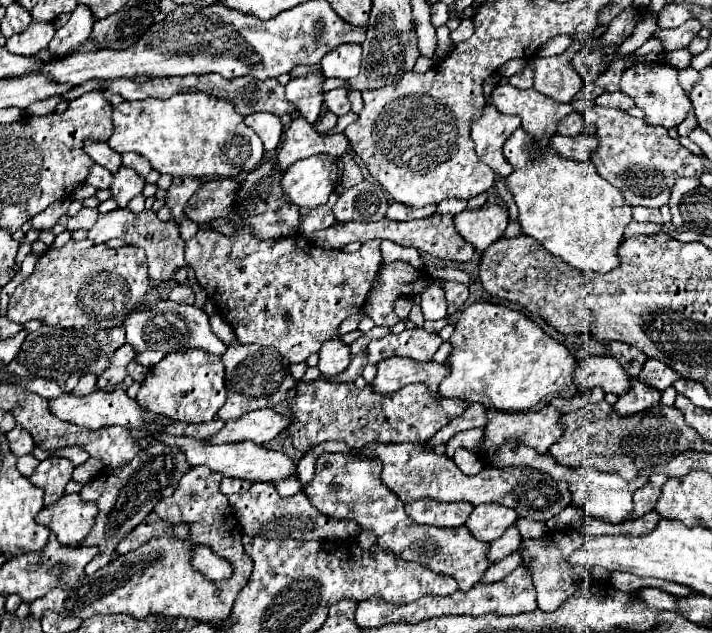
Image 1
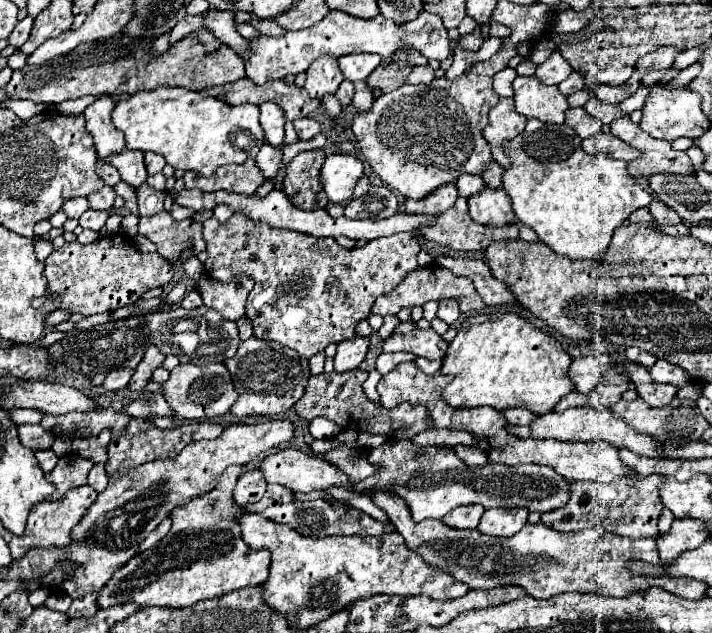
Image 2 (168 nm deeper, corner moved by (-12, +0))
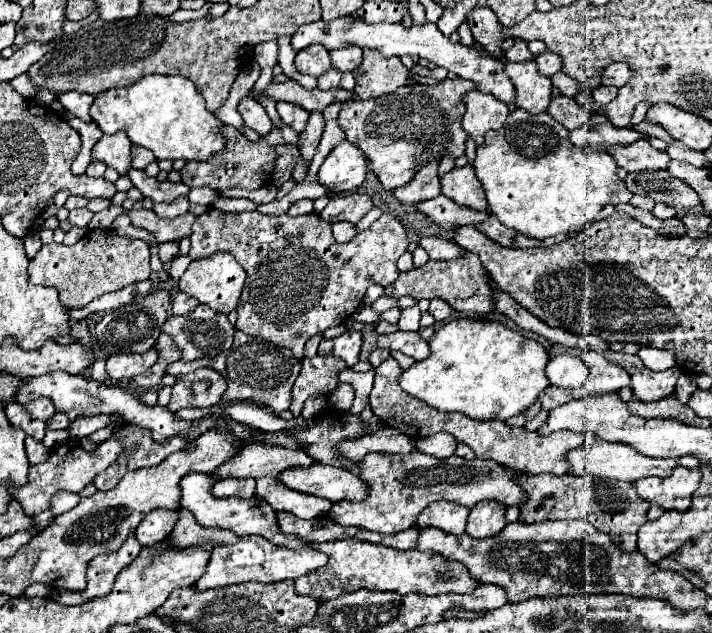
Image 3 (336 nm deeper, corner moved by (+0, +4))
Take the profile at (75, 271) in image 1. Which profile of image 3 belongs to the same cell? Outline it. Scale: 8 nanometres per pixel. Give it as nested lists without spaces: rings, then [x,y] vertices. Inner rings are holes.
[[[89,230],[77,244],[47,244],[29,262],[29,282],[41,286],[55,286],[59,300],[69,308],[83,308],[95,298],[147,280],[151,274],[149,266],[149,244],[127,236],[117,236],[113,230]]]

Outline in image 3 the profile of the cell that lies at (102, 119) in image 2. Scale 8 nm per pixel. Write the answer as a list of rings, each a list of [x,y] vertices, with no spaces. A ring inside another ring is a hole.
[[[59,92],[57,100],[61,102],[61,106],[69,114],[73,114],[73,116],[77,116],[81,120],[91,120],[89,106],[91,106],[93,98],[89,94],[83,94],[83,92]]]

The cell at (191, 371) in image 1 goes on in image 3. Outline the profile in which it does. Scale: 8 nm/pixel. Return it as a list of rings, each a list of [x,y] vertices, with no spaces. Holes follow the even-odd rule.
[[[199,368],[187,376],[179,376],[179,382],[173,386],[173,396],[169,410],[177,412],[181,408],[209,408],[221,402],[221,396],[227,388],[223,376],[211,368]]]

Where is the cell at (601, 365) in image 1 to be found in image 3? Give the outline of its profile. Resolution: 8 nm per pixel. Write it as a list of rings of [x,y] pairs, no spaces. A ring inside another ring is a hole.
[[[561,354],[561,356],[555,356],[549,360],[545,374],[547,374],[549,382],[555,386],[579,388],[587,380],[589,368],[581,358],[571,356],[571,354]]]

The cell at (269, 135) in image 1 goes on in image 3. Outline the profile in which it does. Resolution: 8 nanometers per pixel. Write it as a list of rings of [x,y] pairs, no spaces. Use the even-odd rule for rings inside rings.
[[[243,98],[243,100],[239,102],[237,110],[239,110],[239,114],[243,116],[245,124],[247,124],[249,128],[253,128],[259,136],[265,136],[265,134],[271,130],[271,120],[269,120],[265,108],[263,108],[257,100],[253,100],[253,98]]]

